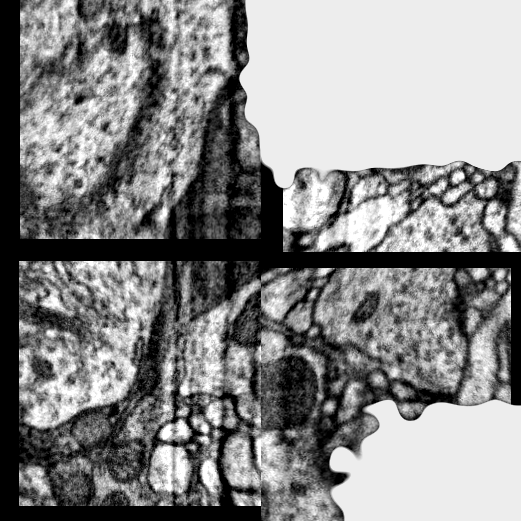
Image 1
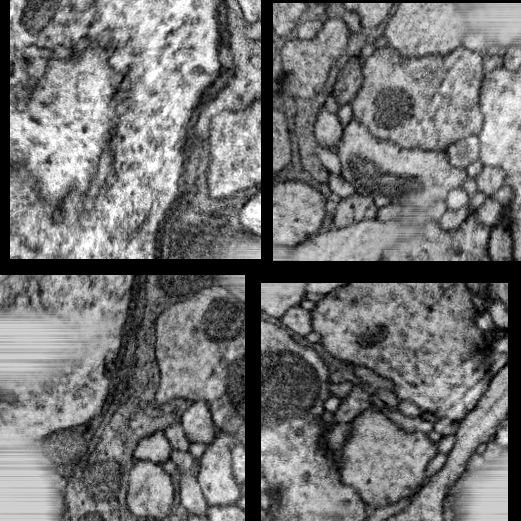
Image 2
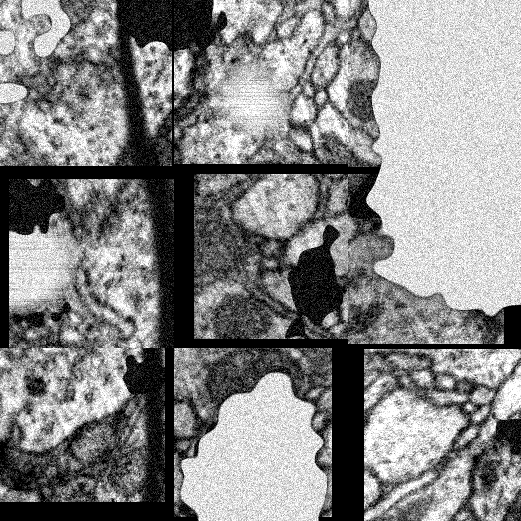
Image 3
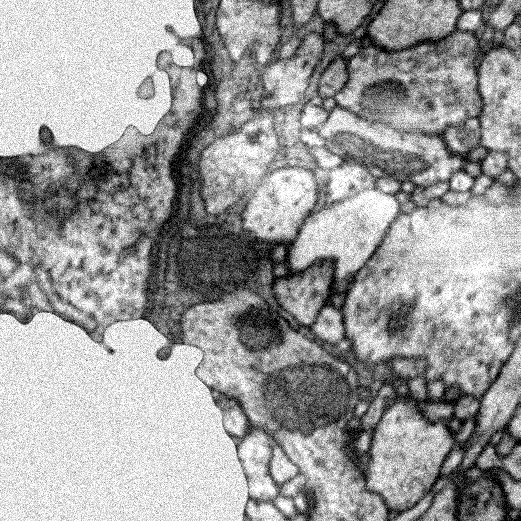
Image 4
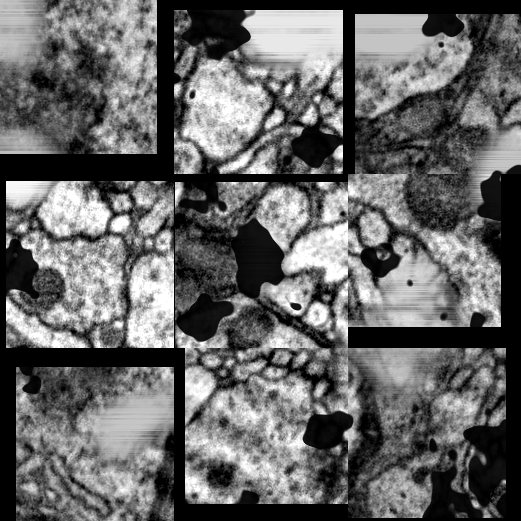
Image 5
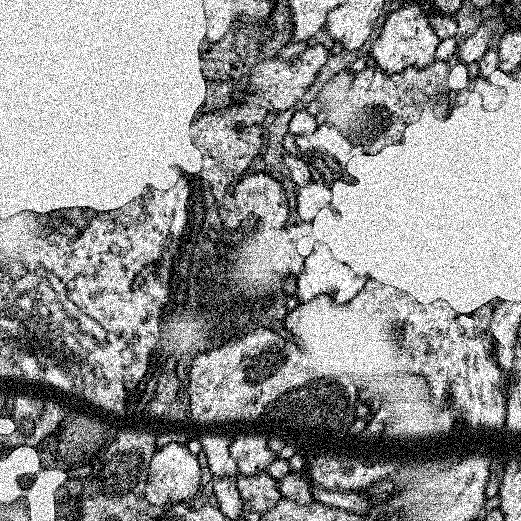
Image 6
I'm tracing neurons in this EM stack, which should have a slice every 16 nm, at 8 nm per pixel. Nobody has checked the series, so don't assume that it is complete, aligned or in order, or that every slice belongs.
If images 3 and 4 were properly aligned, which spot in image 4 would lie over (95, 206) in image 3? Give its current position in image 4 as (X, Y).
(57, 204)

